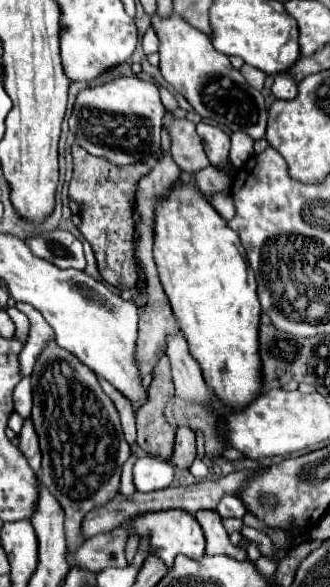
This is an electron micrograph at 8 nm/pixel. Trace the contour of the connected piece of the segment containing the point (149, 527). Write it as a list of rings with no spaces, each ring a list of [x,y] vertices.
[[[167,509],[167,511],[155,511],[155,513],[143,513],[133,517],[133,523],[129,525],[129,529],[135,529],[139,533],[139,537],[145,535],[145,531],[151,533],[151,549],[163,559],[163,563],[167,567],[173,565],[175,557],[179,553],[191,557],[191,559],[201,559],[205,555],[205,535],[201,525],[197,523],[197,519],[183,511],[183,509]]]

